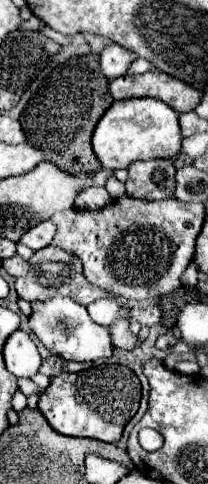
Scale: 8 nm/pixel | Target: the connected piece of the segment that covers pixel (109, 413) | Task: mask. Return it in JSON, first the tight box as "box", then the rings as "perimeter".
{"box":[38,365,140,443],"perimeter":[[[104,365],[90,367],[80,373],[62,371],[40,395],[38,409],[48,419],[50,427],[62,435],[90,437],[106,443],[116,443],[122,437],[124,425],[138,411],[138,403],[140,381],[134,371],[124,365]]]}

